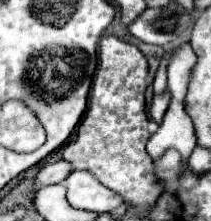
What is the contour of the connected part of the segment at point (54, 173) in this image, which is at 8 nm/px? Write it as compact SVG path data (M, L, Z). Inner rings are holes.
M61 159L57 163L45 165L37 175L35 175L35 183L37 185L53 185L53 183L61 183L67 179L67 175L71 173L71 163Z

